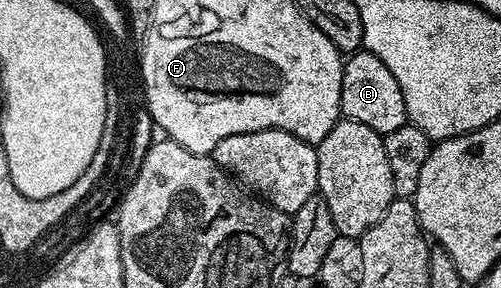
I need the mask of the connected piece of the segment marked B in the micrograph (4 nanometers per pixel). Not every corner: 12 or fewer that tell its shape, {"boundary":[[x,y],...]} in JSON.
{"boundary":[[359,49],[342,68],[342,115],[385,137],[408,123],[388,65]]}

